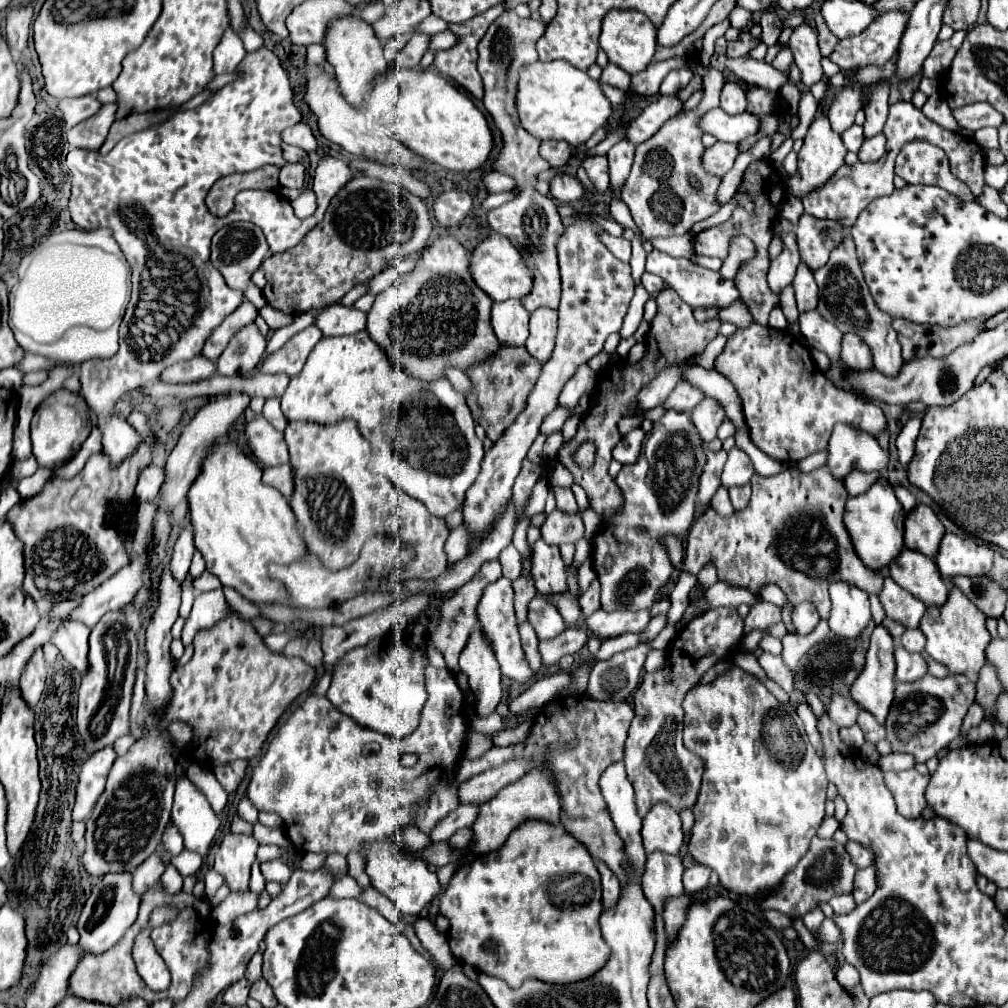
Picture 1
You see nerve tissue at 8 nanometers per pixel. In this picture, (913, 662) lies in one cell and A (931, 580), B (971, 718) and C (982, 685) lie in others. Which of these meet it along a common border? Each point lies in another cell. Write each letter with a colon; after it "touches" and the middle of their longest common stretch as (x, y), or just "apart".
A: apart
B: apart
C: apart

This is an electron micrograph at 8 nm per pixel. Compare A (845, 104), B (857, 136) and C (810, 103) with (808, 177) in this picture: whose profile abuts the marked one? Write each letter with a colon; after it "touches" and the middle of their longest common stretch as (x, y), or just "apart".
A: touches (830, 126)
B: touches (843, 143)
C: touches (809, 125)

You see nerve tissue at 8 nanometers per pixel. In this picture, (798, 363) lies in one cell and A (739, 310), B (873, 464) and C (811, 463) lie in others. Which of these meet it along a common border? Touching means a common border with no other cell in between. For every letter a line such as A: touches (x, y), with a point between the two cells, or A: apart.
A: touches (745, 328)
B: touches (848, 425)
C: touches (810, 455)

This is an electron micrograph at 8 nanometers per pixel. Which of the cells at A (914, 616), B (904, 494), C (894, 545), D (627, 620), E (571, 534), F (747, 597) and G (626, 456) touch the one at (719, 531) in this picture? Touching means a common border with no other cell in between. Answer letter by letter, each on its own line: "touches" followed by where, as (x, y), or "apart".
A: touches (882, 585)
B: apart
C: touches (852, 543)
D: apart
E: apart
F: touches (739, 585)
G: apart

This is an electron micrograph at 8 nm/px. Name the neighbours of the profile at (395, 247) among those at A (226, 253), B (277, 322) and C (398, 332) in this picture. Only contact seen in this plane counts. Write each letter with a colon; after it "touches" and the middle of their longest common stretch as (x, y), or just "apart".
A: touches (263, 297)
B: touches (279, 310)
C: touches (426, 247)

